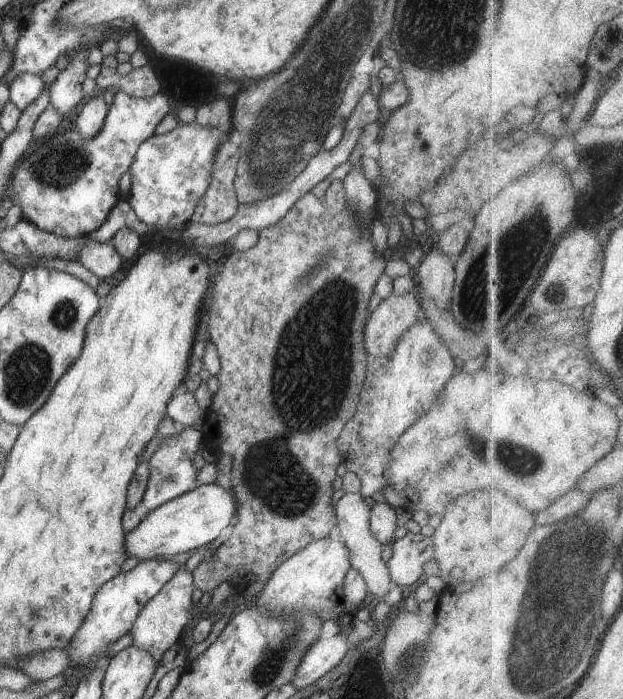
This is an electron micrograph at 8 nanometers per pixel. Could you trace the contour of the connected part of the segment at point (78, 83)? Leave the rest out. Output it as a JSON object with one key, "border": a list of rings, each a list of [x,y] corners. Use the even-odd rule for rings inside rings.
{"border":[[[82,49],[70,56],[70,64],[60,71],[49,86],[49,106],[59,110],[62,117],[75,112],[84,102],[82,82],[93,73],[87,59],[88,52],[89,50]]]}

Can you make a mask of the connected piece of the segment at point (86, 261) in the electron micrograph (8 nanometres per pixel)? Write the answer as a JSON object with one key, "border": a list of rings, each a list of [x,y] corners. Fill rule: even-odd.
{"border":[[[87,241],[81,246],[78,261],[102,281],[120,270],[122,259],[111,242]]]}

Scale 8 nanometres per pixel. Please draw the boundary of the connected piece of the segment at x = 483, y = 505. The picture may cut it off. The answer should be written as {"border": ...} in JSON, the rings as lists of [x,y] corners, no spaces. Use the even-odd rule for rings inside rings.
{"border":[[[477,490],[460,495],[448,504],[442,522],[431,536],[434,546],[432,558],[438,563],[439,577],[445,587],[480,580],[488,572],[502,572],[502,568],[512,562],[528,542],[536,526],[536,516],[516,502],[508,502],[504,492],[484,492]],[[484,518],[502,520],[506,524],[484,524]]]}

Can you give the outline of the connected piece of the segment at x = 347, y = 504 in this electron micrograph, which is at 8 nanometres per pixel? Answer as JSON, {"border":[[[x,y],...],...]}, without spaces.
{"border":[[[346,493],[335,505],[337,516],[337,532],[335,537],[349,548],[349,563],[366,581],[367,589],[372,594],[383,598],[392,588],[392,580],[387,563],[382,561],[383,544],[371,533],[369,522],[371,508],[364,502],[360,493]]]}

